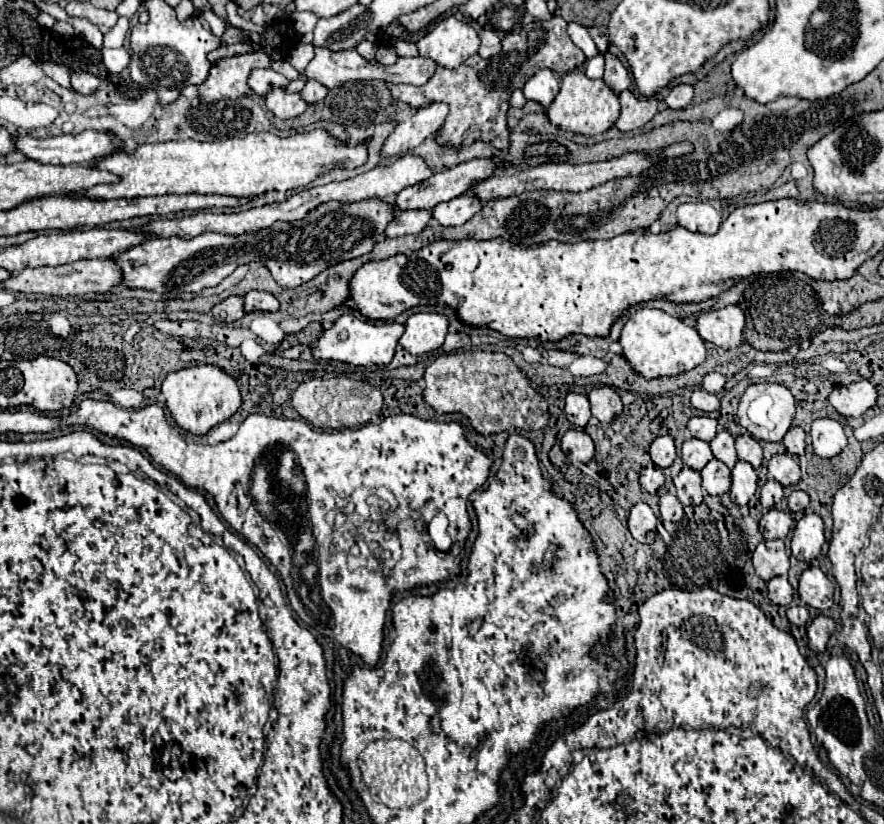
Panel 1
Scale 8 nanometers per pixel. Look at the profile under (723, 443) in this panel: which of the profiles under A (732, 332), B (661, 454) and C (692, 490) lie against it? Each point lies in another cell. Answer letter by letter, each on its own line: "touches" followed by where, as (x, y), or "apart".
A: apart
B: apart
C: apart

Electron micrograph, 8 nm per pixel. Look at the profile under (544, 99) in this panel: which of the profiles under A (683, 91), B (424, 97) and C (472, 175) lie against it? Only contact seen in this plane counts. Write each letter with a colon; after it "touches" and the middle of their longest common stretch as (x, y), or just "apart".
A: apart
B: touches (537, 71)
C: apart

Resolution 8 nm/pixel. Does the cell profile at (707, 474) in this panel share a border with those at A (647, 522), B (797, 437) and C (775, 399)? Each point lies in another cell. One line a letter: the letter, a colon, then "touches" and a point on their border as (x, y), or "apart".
A: apart
B: apart
C: apart

